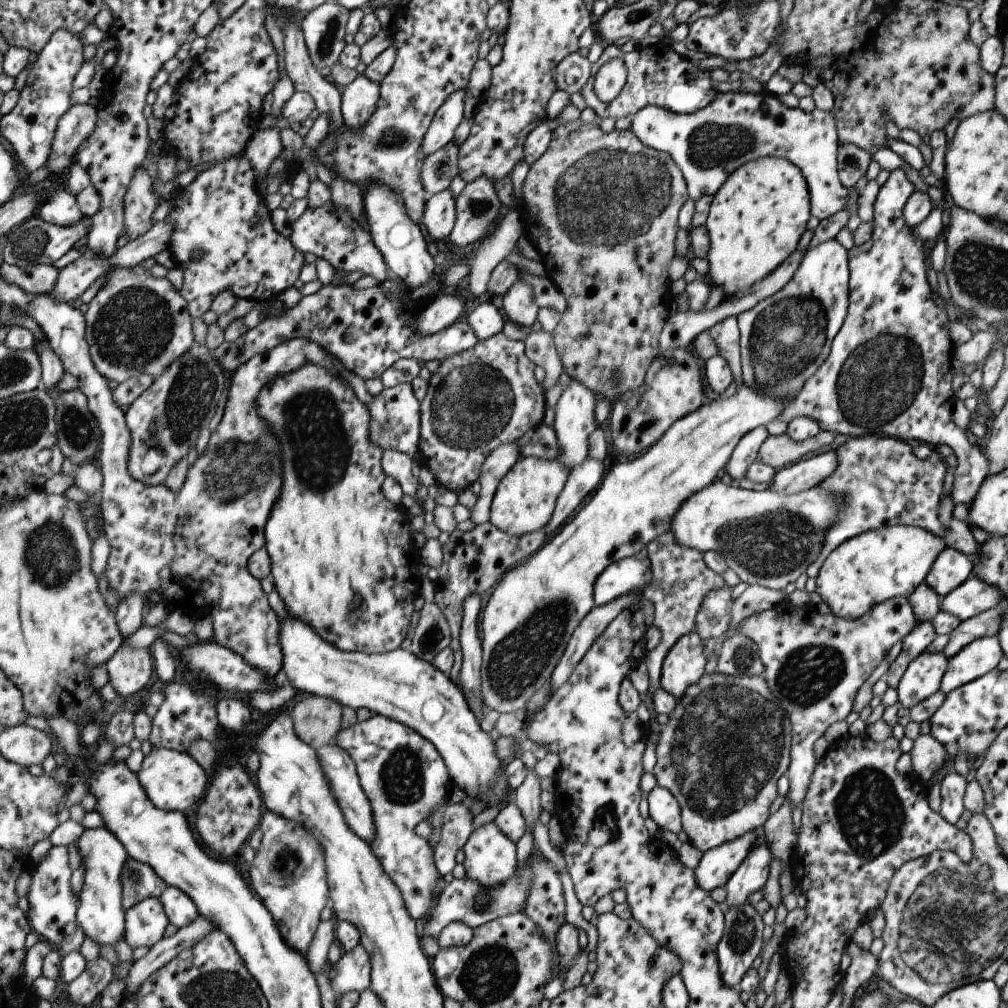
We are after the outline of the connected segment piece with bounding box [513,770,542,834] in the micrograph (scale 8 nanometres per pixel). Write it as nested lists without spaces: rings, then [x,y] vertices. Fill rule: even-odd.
[[[531,770],[525,775],[523,782],[514,789],[513,794],[513,803],[525,821],[526,831],[531,834],[542,810],[539,807],[539,793],[539,778]]]

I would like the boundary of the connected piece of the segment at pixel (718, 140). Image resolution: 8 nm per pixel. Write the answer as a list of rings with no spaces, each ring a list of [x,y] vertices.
[[[728,91],[717,93],[707,106],[694,113],[677,114],[655,105],[647,105],[633,115],[629,130],[646,147],[661,151],[673,160],[681,171],[688,198],[691,200],[696,201],[703,195],[714,195],[727,177],[742,164],[771,157],[785,159],[800,170],[808,188],[810,216],[815,216],[820,221],[846,208],[850,190],[838,179],[836,150],[839,142],[832,108],[831,111],[822,111],[815,107],[810,112],[804,112],[798,107],[783,105],[776,96],[764,91]]]

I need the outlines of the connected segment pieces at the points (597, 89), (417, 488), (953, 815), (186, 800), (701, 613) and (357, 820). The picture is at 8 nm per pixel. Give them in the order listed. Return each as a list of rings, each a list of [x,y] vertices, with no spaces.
[[[621,57],[606,60],[593,75],[594,95],[602,102],[608,103],[617,97],[626,79],[626,66]]]
[[[384,450],[381,453],[380,465],[386,477],[391,477],[399,483],[402,494],[408,494],[414,500],[421,496],[422,488],[417,479],[411,475],[412,458],[399,451]]]
[[[951,768],[949,772],[946,772],[939,784],[940,809],[938,813],[943,820],[954,825],[959,816],[961,816],[961,812],[964,810],[962,798],[964,788],[966,787],[965,780]]]
[[[153,748],[143,761],[138,772],[141,784],[155,806],[164,811],[189,810],[197,802],[204,800],[210,785],[207,771],[187,751],[170,748]]]
[[[726,584],[716,591],[709,591],[701,601],[694,616],[694,628],[701,639],[717,638],[730,623],[730,587]]]
[[[334,742],[319,749],[318,755],[320,756],[322,767],[324,768],[325,774],[328,776],[334,797],[342,810],[346,823],[361,839],[371,843],[374,839],[374,822],[370,802],[367,800],[365,793],[360,787],[351,757],[344,749],[335,746]]]

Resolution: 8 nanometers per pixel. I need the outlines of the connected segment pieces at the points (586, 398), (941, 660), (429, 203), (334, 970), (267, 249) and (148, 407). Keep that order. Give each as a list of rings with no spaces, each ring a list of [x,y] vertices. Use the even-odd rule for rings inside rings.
[[[571,380],[569,386],[562,390],[555,404],[554,419],[551,426],[557,439],[558,455],[555,460],[569,471],[588,458],[587,437],[598,427],[595,417],[593,417],[593,407],[597,398],[598,396],[581,383]]]
[[[925,650],[916,656],[908,664],[895,688],[900,706],[911,708],[937,692],[947,661],[942,652],[930,653]]]
[[[447,188],[424,202],[420,222],[434,242],[448,236],[453,228],[456,217],[454,198]]]
[[[359,942],[355,949],[345,951],[331,966],[328,976],[336,998],[343,993],[360,993],[370,983],[370,960],[367,951]]]
[[[244,154],[231,157],[200,172],[185,188],[178,188],[170,202],[166,218],[173,219],[176,227],[169,250],[177,262],[177,267],[183,270],[184,281],[180,292],[187,300],[194,319],[211,310],[213,301],[226,291],[232,291],[238,299],[252,298],[265,303],[278,298],[299,280],[299,274],[306,264],[305,253],[293,244],[290,236],[287,238],[276,229],[272,210],[267,208],[256,181],[255,171]],[[196,253],[199,254],[198,259],[194,257]]]
[[[195,342],[189,352],[185,353],[183,357],[178,358],[168,369],[165,370],[163,374],[156,376],[155,382],[151,385],[133,404],[128,408],[126,412],[126,421],[128,422],[129,428],[132,432],[132,450],[130,452],[129,459],[129,470],[133,475],[133,478],[140,480],[148,485],[160,485],[165,484],[166,478],[168,477],[169,471],[177,464],[179,461],[186,458],[191,450],[191,446],[199,440],[199,434],[201,430],[207,427],[213,427],[215,421],[218,419],[216,410],[223,398],[223,392],[225,392],[225,382],[227,382],[227,376],[225,376],[224,366],[217,360],[217,357],[213,354],[213,350],[210,349],[206,344],[199,344]]]

